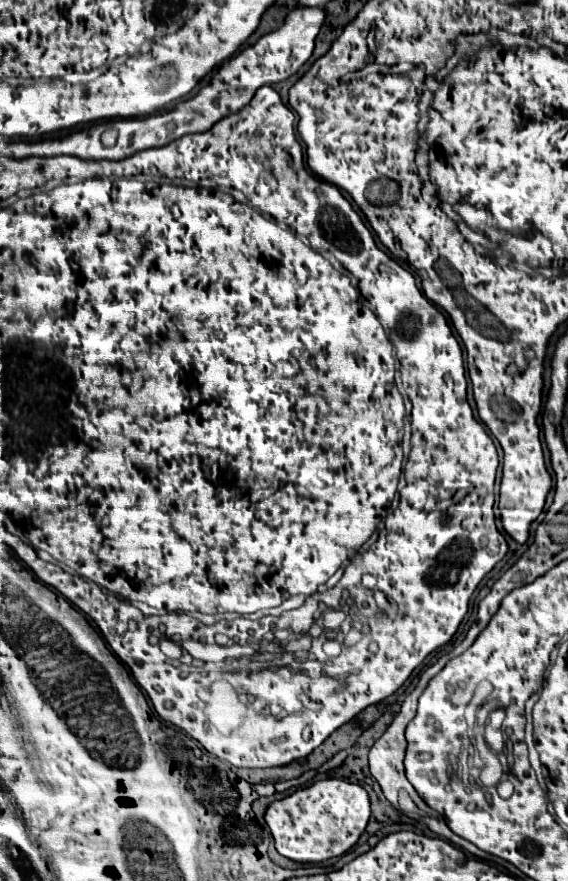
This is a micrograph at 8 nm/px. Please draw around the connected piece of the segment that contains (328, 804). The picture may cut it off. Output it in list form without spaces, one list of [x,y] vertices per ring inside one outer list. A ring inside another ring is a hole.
[[[324,778],[324,780],[318,780],[306,788],[300,788],[292,794],[284,796],[282,800],[274,800],[268,806],[264,818],[274,836],[276,850],[282,856],[296,860],[296,862],[324,862],[328,858],[344,854],[358,842],[360,834],[364,832],[364,828],[370,820],[370,796],[360,784],[346,782],[340,778]]]

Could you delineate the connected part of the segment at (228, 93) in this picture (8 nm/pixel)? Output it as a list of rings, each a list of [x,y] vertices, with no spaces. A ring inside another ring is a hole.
[[[292,8],[284,20],[284,24],[262,36],[256,44],[244,48],[238,56],[230,58],[226,64],[220,66],[218,74],[210,80],[208,86],[204,86],[194,98],[180,102],[174,110],[164,114],[154,114],[148,118],[130,118],[130,120],[112,120],[108,124],[96,124],[92,128],[74,132],[62,140],[40,140],[40,142],[20,142],[10,144],[6,148],[6,156],[10,158],[28,158],[28,156],[78,156],[82,160],[122,160],[126,156],[132,156],[136,152],[166,146],[180,136],[192,134],[192,132],[206,132],[212,128],[214,122],[220,118],[238,112],[244,108],[254,92],[260,86],[270,86],[276,82],[282,82],[296,74],[302,64],[312,56],[314,50],[314,38],[320,32],[322,24],[326,20],[324,8]],[[106,128],[118,130],[118,142],[112,148],[104,148],[100,142],[100,136]]]

